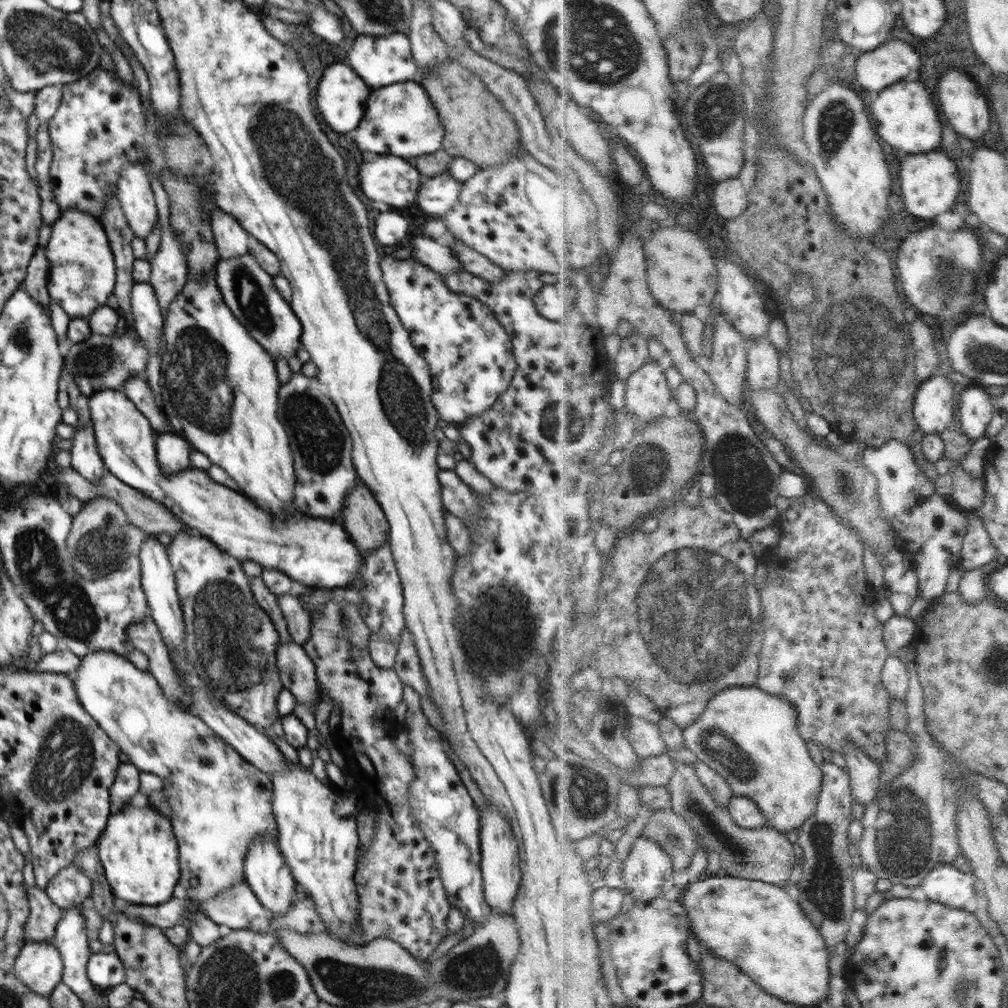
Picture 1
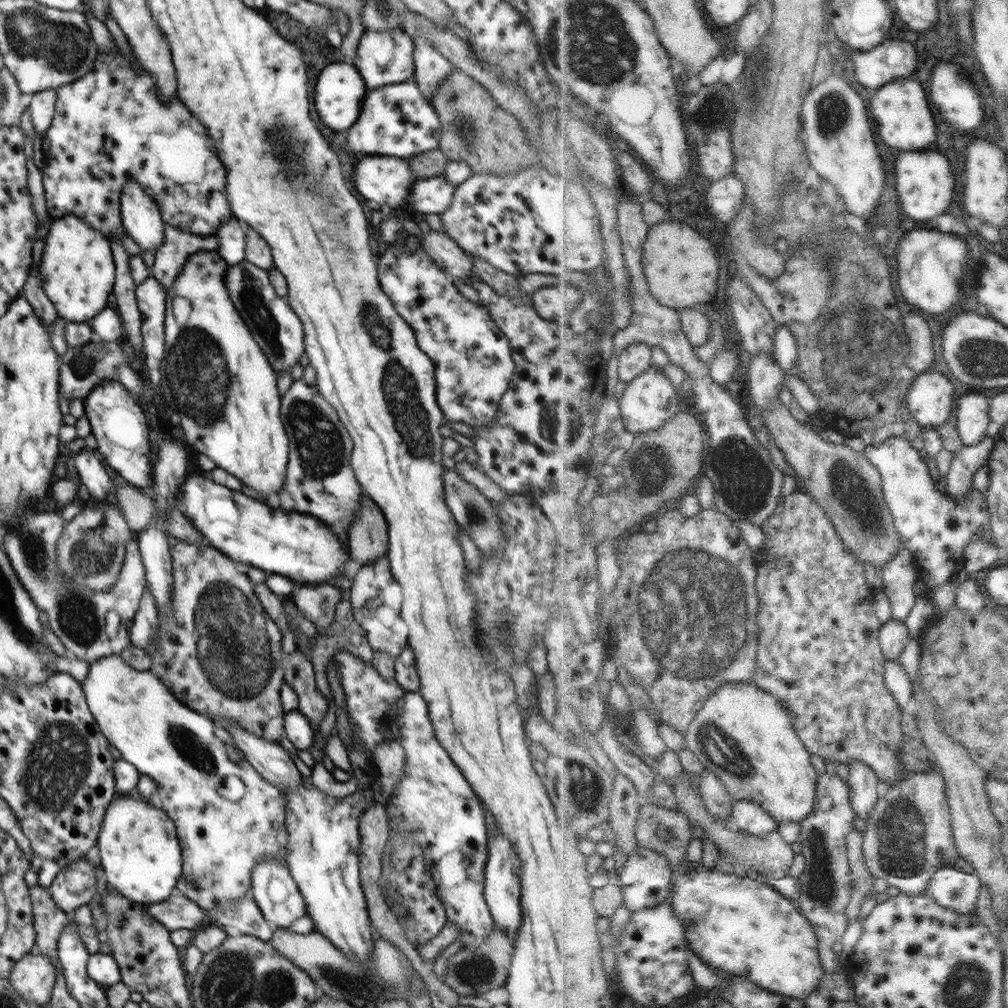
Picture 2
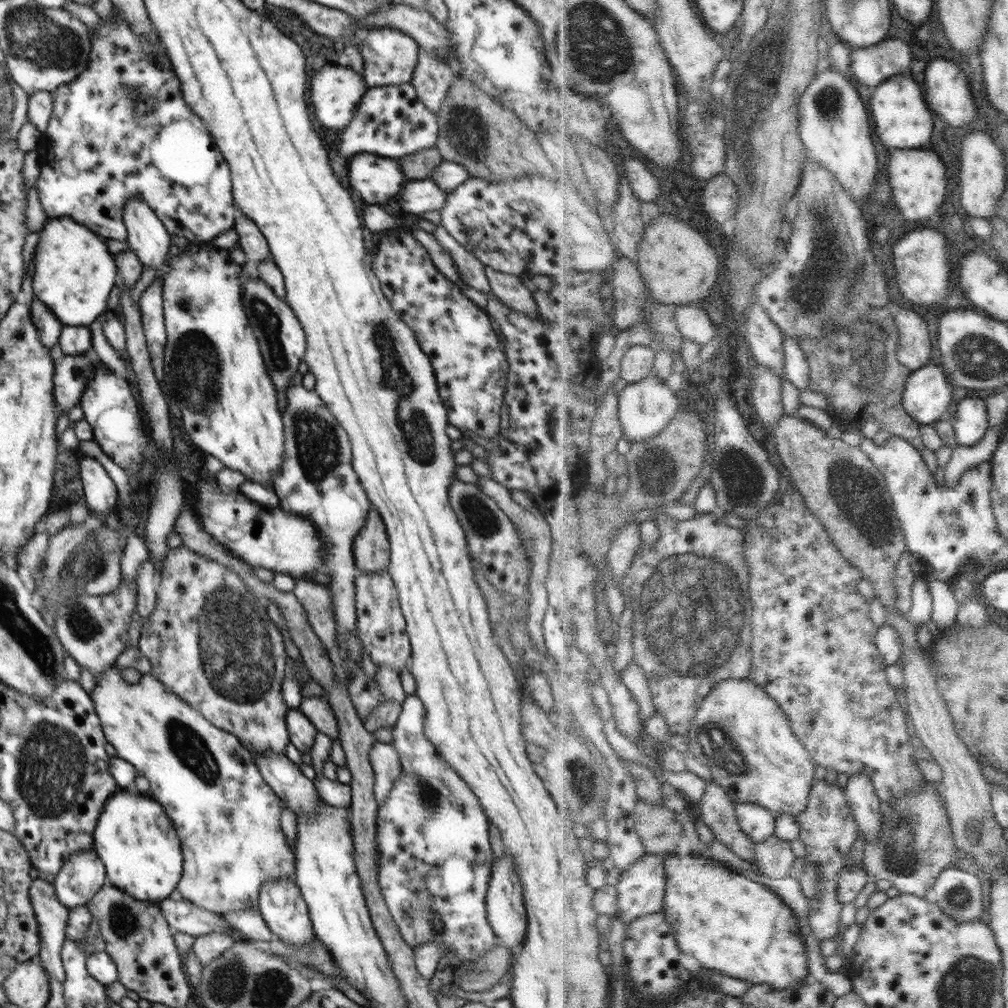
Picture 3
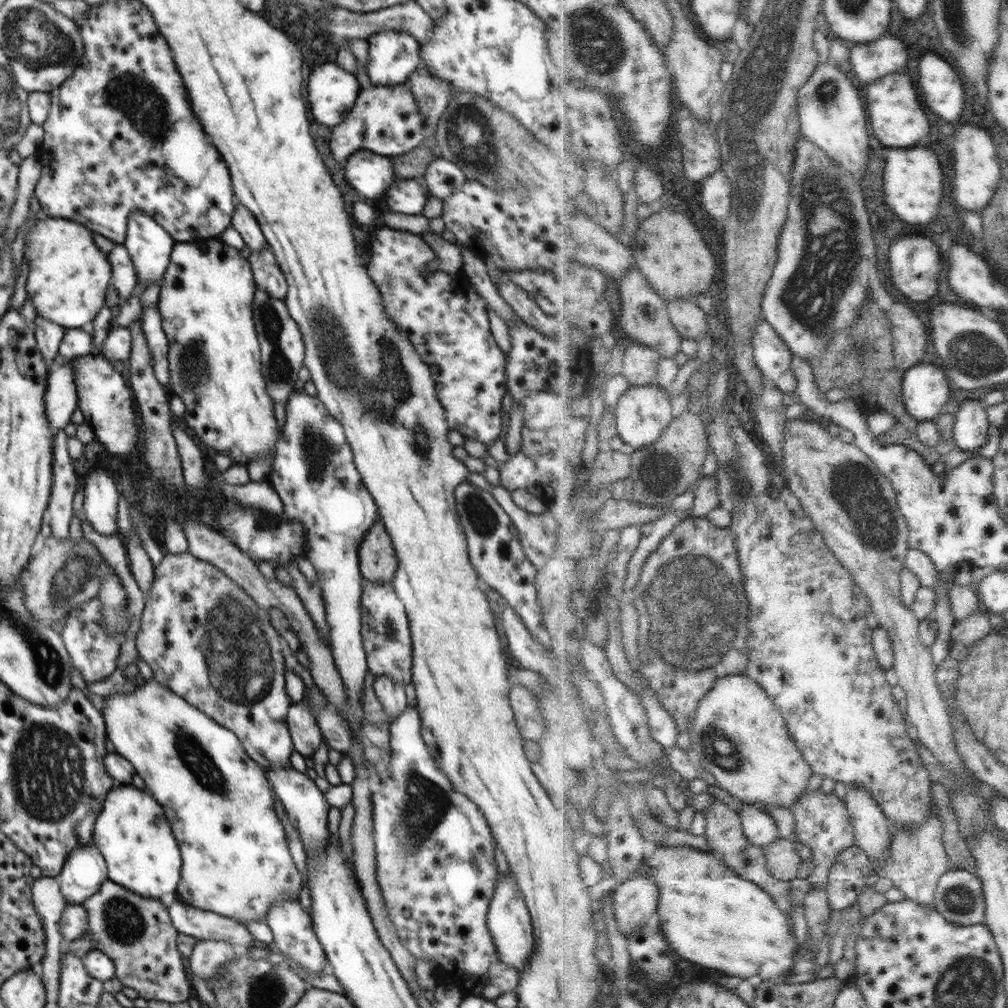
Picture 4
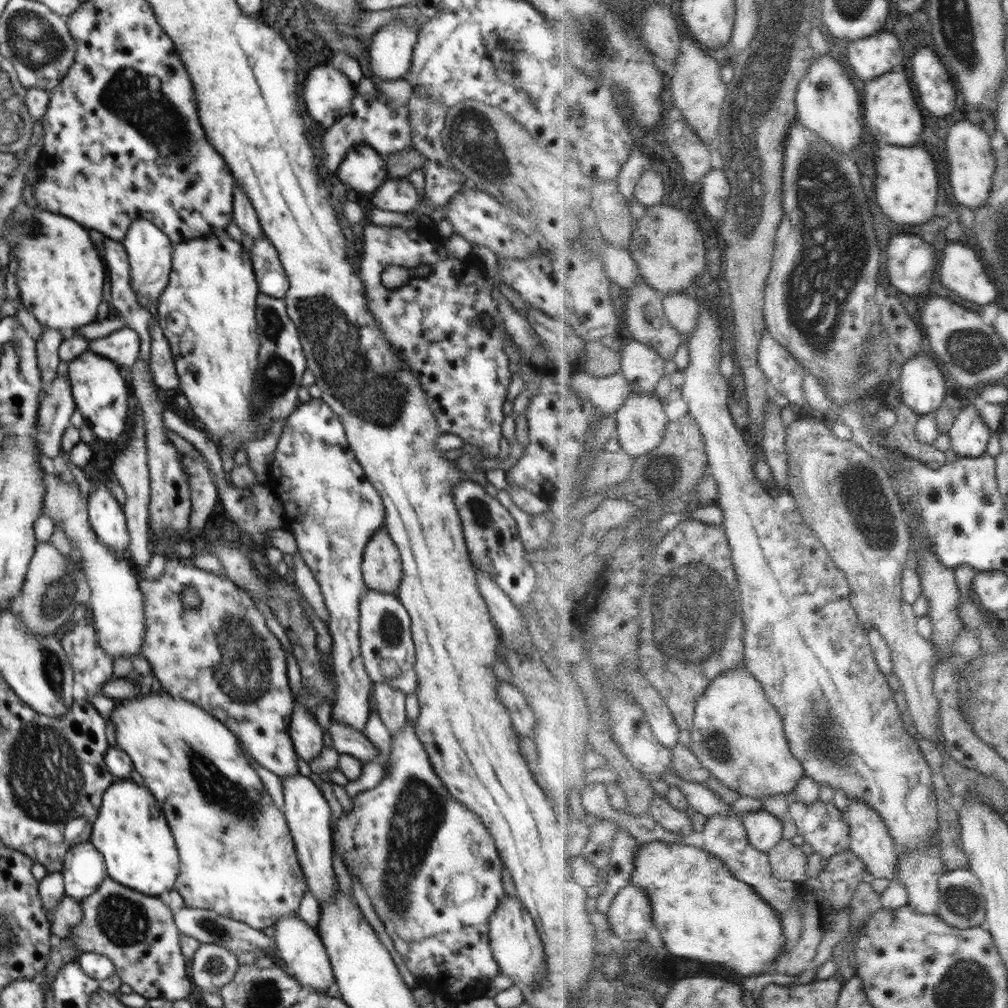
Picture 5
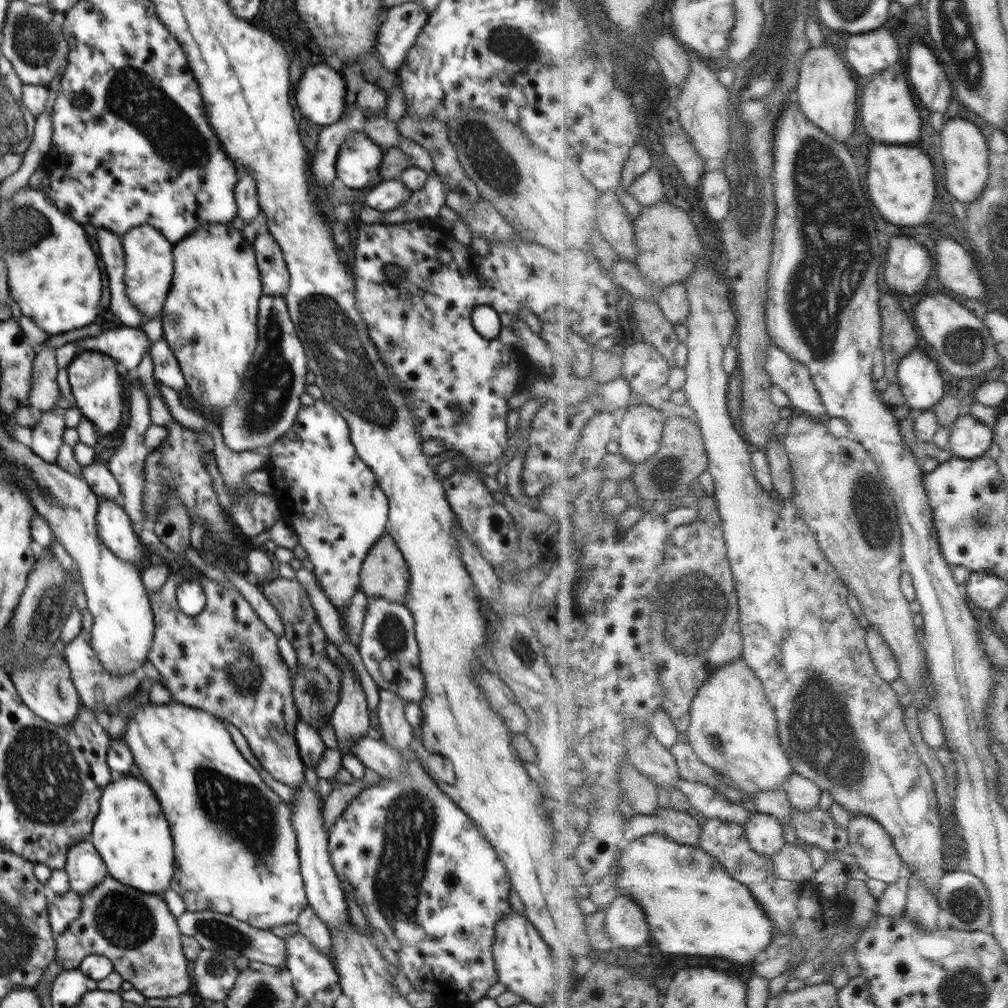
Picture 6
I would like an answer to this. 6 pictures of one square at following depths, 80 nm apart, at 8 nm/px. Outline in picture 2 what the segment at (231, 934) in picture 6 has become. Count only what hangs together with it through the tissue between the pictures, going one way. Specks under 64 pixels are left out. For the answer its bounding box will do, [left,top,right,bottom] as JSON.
[145,894,212,932]

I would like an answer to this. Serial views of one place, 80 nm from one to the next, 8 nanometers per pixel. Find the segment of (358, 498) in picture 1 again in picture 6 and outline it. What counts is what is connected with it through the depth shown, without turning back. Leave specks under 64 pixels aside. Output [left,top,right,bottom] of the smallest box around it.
[360,534,411,604]

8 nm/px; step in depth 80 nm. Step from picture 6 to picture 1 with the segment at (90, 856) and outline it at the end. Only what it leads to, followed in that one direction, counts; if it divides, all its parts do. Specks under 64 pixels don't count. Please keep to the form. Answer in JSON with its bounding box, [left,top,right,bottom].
[46,865,92,909]

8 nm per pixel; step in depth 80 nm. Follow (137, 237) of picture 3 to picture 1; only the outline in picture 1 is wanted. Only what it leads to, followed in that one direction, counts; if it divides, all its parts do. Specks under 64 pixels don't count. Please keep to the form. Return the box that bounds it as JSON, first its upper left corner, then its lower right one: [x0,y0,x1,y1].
[115,162,159,240]

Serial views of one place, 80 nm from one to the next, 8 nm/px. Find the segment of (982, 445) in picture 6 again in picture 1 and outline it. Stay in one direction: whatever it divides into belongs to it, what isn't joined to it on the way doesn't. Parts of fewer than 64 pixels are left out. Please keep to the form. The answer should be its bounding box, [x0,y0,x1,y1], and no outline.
[961,385,994,440]

